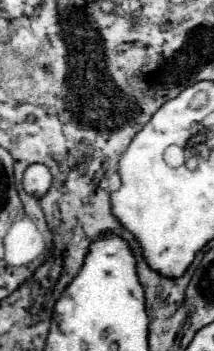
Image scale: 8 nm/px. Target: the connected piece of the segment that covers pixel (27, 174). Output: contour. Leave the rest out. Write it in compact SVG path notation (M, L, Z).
M30 165L26 171L24 171L24 191L36 199L44 197L52 185L52 175L50 175L50 169L46 165Z

